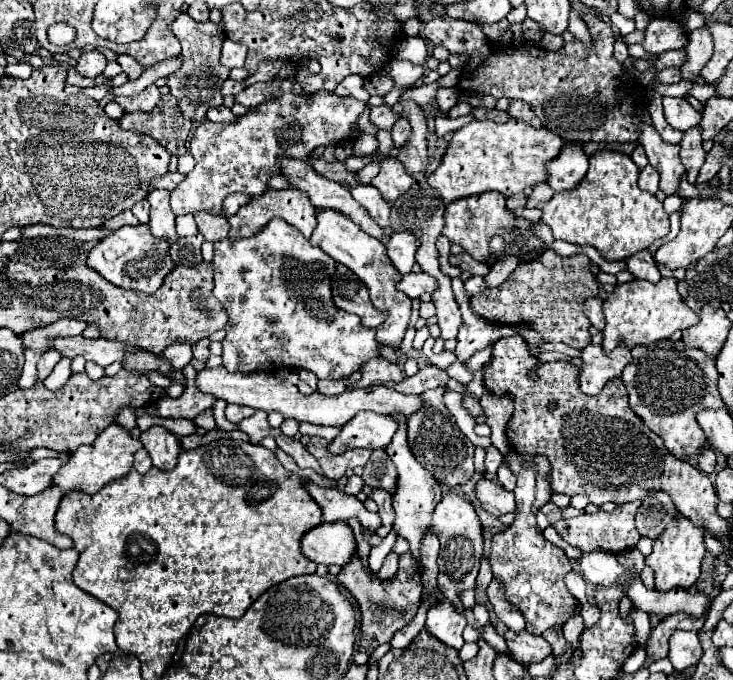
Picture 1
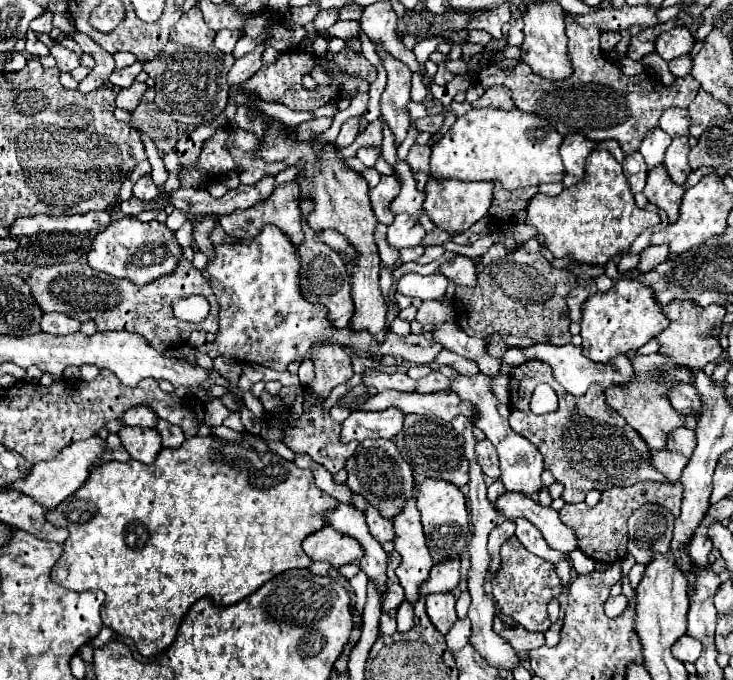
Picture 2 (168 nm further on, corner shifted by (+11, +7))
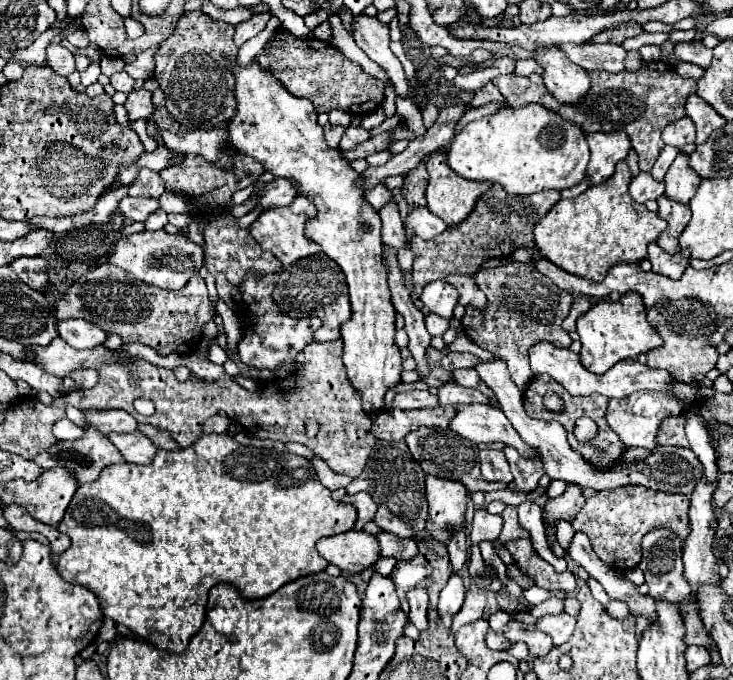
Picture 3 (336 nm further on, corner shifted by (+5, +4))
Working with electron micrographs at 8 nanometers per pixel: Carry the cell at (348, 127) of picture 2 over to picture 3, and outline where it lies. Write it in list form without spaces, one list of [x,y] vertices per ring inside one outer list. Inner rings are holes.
[[[326,124],[324,126],[324,138],[326,138],[326,144],[330,146],[330,148],[338,148],[338,144],[340,144],[340,138],[342,138],[342,134],[344,134],[344,126],[330,126],[330,124]]]

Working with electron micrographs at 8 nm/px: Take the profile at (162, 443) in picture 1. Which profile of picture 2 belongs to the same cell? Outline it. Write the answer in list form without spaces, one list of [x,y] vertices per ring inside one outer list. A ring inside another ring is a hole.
[[[124,425],[118,431],[118,437],[126,451],[132,455],[132,459],[142,463],[154,463],[156,455],[162,449],[160,435],[156,429],[144,429],[144,427],[128,427]]]

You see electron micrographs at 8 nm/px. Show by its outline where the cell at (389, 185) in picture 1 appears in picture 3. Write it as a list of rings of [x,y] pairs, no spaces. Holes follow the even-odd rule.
[[[388,204],[380,210],[380,218],[382,218],[382,242],[400,250],[404,246],[408,246],[408,236],[404,232],[400,214],[398,214],[398,206]]]

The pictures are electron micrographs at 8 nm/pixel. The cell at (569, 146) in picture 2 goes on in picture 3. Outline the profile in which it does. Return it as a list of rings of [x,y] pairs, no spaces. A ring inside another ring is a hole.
[[[596,132],[586,136],[590,144],[590,162],[586,174],[592,184],[600,184],[614,174],[614,166],[630,152],[630,140],[624,132]]]

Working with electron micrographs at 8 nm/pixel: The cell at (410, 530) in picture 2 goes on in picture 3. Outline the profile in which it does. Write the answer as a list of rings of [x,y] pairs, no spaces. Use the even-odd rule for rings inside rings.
[[[410,590],[406,594],[408,598],[408,604],[410,604],[410,622],[420,630],[424,632],[428,628],[428,594],[426,590]]]

